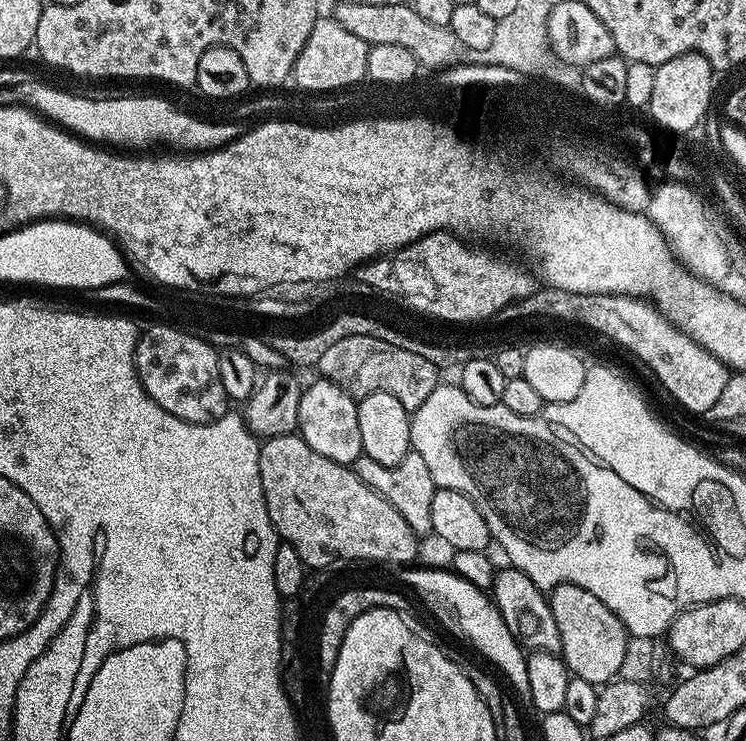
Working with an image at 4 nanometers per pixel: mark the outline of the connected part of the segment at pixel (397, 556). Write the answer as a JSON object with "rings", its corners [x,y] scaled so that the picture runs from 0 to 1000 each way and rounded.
{"rings":[[[402,587],[358,590],[349,601],[349,638],[371,725],[394,737],[414,768],[438,768],[449,756],[511,756],[532,764],[556,757],[560,725],[544,710],[544,699],[512,667],[496,661],[468,628],[432,618]]]}

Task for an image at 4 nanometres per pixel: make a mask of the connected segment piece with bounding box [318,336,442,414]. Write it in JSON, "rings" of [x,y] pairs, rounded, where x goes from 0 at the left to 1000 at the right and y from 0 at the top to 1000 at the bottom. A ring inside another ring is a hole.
{"rings":[[[493,453],[460,456],[458,462],[449,463],[433,479],[426,502],[433,511],[448,516],[475,537],[503,529],[528,532],[528,537],[534,537],[550,559],[562,552],[571,537],[576,537],[592,513],[591,498],[582,489],[574,489],[554,474]]]}

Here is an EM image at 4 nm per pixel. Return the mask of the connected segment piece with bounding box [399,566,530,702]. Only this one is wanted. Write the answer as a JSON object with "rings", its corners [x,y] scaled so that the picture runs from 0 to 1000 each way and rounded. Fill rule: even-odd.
{"rings":[[[547,764],[535,772],[538,783],[550,791],[591,842],[611,858],[617,858],[638,874],[660,897],[665,899],[692,931],[702,947],[710,946],[710,923],[705,906],[706,884],[680,849],[677,835],[647,796],[625,785],[610,772],[598,768],[558,767]]]}

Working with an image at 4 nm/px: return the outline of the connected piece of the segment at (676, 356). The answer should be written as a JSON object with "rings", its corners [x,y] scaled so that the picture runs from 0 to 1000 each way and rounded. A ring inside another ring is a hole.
{"rings":[[[733,386],[725,390],[717,390],[705,402],[676,413],[665,421],[664,433],[689,435],[718,425],[795,443],[802,452],[832,464],[842,475],[849,475],[879,506],[881,516],[922,555],[944,561],[957,543],[962,543],[979,509],[976,493],[957,483],[957,478],[946,474],[940,464],[926,459],[913,443],[893,430],[878,410],[850,399],[769,397]]]}

